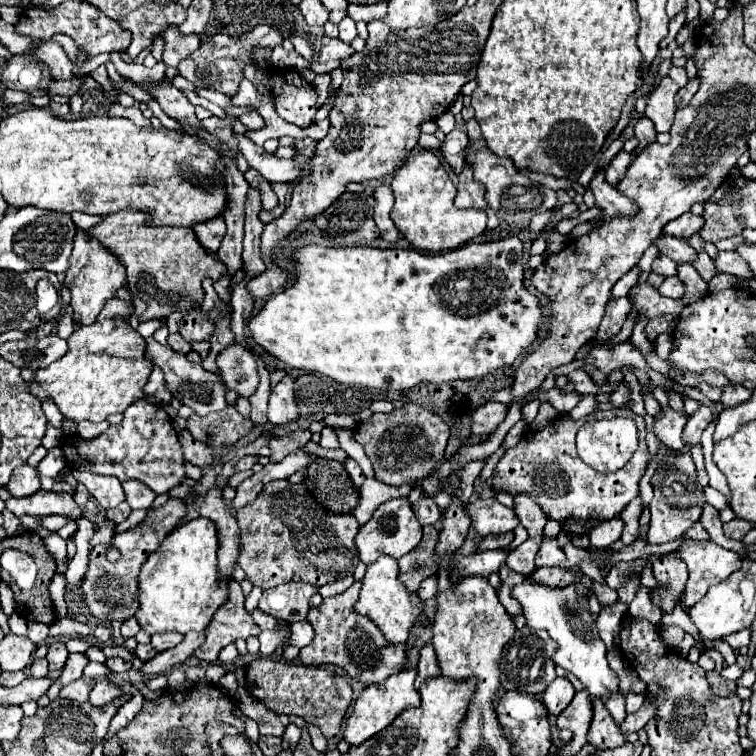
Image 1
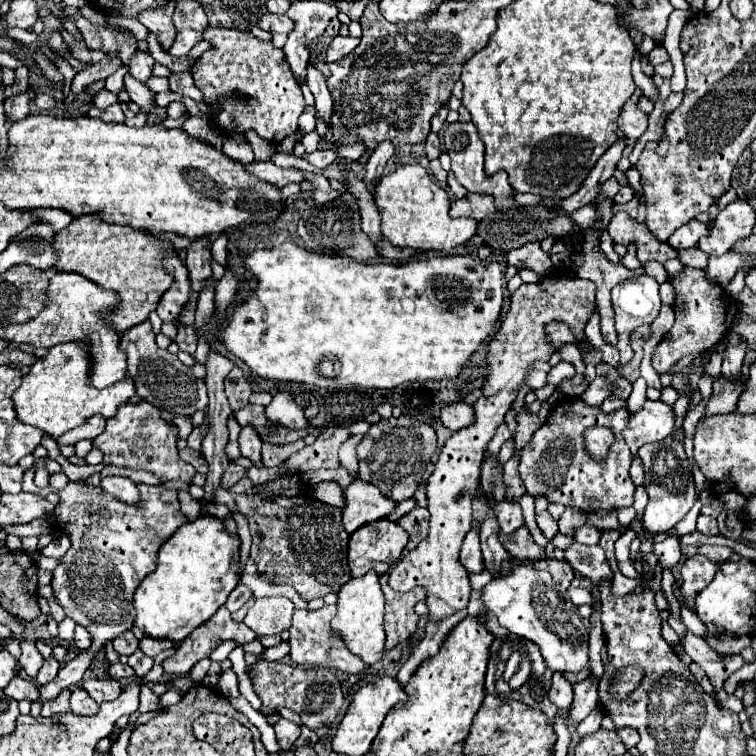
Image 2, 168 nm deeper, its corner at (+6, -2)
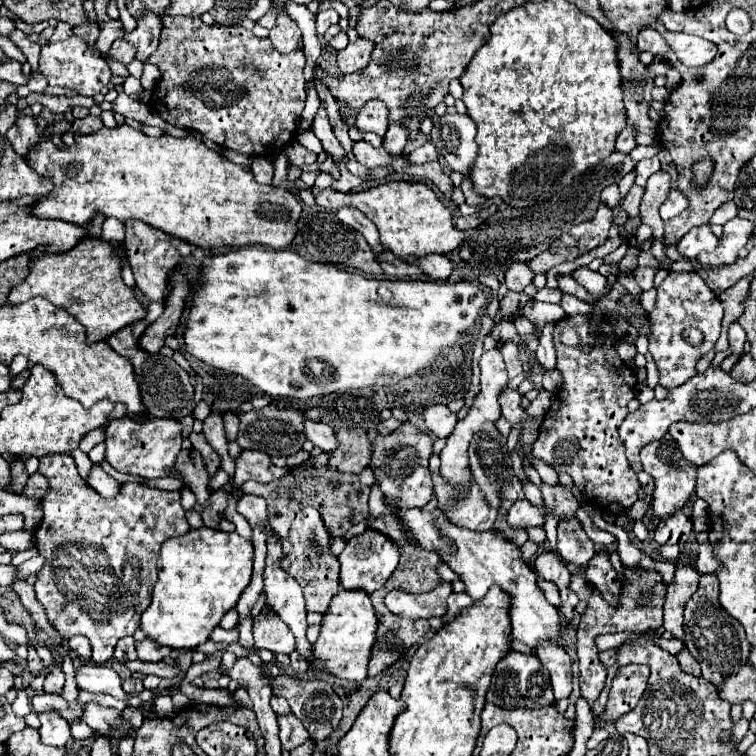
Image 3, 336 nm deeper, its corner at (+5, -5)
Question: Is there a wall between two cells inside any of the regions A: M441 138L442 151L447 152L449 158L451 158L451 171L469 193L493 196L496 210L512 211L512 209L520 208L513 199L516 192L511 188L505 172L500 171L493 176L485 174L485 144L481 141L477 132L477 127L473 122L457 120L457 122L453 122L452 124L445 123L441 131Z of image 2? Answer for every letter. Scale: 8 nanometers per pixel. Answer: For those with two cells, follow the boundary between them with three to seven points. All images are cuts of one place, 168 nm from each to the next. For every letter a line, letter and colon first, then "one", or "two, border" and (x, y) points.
A: one

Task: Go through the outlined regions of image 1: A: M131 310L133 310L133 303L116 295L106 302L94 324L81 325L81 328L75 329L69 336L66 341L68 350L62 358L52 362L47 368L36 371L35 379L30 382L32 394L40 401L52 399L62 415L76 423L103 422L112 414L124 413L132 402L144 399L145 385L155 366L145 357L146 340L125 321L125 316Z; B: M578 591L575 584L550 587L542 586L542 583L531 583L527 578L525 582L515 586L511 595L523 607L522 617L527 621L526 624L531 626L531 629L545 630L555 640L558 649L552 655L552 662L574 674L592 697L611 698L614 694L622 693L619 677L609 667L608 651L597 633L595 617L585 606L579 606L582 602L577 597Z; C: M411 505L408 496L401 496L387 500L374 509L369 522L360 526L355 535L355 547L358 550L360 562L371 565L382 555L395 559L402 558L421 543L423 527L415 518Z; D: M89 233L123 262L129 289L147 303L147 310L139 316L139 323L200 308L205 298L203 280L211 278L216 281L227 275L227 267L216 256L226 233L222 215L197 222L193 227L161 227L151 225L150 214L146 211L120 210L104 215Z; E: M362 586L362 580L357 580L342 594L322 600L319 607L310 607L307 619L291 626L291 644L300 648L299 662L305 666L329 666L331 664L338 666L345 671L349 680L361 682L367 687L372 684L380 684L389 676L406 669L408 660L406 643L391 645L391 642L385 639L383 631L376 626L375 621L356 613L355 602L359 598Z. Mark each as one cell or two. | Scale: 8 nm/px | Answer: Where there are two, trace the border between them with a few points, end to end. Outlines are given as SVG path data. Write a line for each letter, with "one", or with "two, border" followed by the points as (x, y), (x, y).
A: one
B: one
C: one
D: two, border (192, 227), (198, 241), (205, 248), (215, 253)
E: two, border (307, 618), (314, 630), (314, 637), (307, 645), (300, 648)

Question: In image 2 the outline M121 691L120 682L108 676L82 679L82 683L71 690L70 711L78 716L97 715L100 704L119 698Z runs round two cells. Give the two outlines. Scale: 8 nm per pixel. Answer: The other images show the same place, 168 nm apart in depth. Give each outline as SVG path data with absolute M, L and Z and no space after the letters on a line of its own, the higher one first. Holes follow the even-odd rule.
M108 676L105 678L89 678L88 680L82 679L80 685L97 704L114 701L119 698L122 691L120 682Z
M76 685L72 688L70 696L70 711L78 716L93 716L97 715L100 709L100 704L97 704L81 685Z

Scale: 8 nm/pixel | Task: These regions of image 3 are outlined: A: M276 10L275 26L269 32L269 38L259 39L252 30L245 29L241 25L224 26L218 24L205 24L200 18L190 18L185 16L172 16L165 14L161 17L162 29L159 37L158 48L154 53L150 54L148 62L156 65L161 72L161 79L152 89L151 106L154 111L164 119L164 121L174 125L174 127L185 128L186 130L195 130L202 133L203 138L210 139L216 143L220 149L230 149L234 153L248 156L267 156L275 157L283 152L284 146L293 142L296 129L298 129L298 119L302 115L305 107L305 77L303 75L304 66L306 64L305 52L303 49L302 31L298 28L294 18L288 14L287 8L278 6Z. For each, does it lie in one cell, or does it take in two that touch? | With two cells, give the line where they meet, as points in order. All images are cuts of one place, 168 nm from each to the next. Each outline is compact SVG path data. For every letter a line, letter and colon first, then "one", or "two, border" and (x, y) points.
A: two, border (269, 37), (271, 43), (279, 51), (288, 52), (294, 49), (302, 49)

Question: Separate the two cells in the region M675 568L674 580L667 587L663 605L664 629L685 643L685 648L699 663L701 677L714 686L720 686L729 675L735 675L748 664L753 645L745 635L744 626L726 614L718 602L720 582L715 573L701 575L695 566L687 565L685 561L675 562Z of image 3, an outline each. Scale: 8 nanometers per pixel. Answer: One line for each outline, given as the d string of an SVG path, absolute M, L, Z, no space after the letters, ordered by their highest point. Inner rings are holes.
M685 561L675 562L675 576L667 587L665 605L663 605L663 626L670 631L675 639L684 640L684 610L686 602L697 590L700 582L700 572L695 566L685 564Z
M704 573L696 592L686 602L684 610L685 636L683 643L694 660L699 663L701 677L714 686L720 686L729 675L735 675L741 667L748 664L748 657L753 647L748 641L744 626L726 614L718 602L720 582L715 573Z

